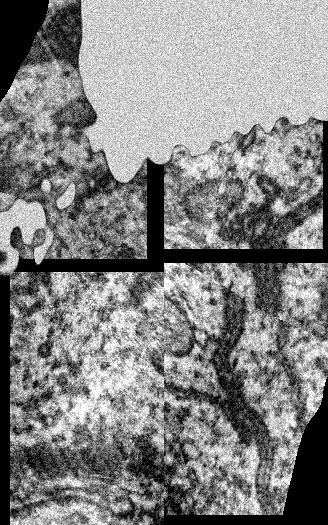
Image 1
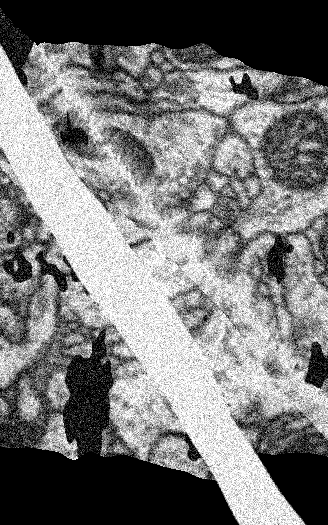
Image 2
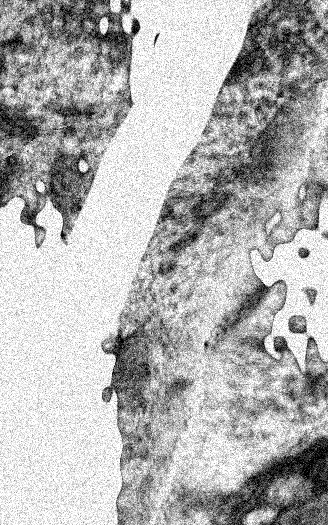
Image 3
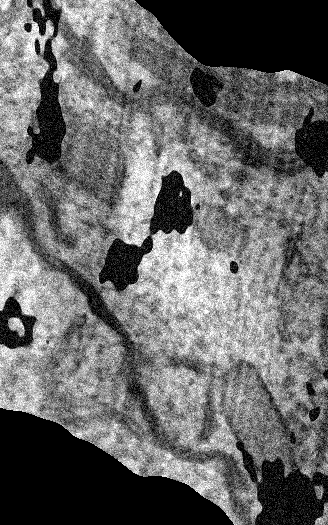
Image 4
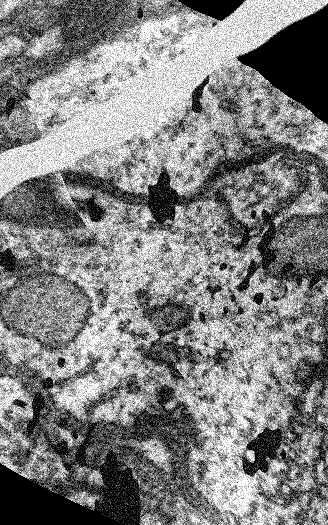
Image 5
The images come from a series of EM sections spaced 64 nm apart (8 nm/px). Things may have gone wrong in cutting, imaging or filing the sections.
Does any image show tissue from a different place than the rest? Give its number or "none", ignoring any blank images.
2

